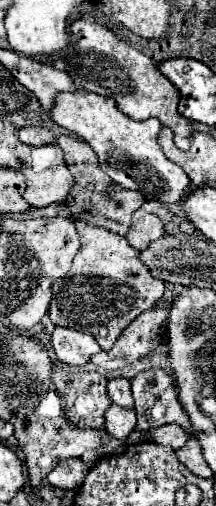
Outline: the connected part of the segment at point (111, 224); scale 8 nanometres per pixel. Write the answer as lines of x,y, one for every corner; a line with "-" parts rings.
24,126
18,132
18,138
26,144
34,144
34,146
42,146
42,144
58,144
64,148
66,154
66,164
74,176
74,192
70,192
68,200
64,200
72,212
72,216
76,220
86,220
94,226
102,226
106,230
118,232
118,234
126,234
128,226
130,226
130,218
132,214
146,202
144,196
136,190
128,190
122,186
116,186
116,182
112,182
104,170
100,170
96,152
82,140
82,138
74,138
74,136
64,136
64,134
54,134
54,132
46,132
46,128
40,126

